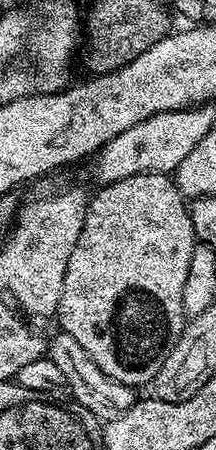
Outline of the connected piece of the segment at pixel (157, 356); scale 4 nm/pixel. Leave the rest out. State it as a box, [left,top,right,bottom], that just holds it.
[56,174,196,388]

